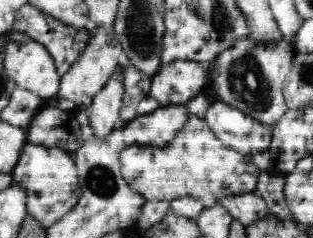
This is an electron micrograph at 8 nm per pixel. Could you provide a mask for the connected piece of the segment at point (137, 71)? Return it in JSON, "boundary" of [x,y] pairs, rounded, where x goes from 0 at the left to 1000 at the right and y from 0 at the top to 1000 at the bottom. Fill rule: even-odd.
{"boundary":[[[399,231],[367,307],[390,370],[380,529],[393,529],[441,487],[438,441],[454,412],[479,403],[489,319],[431,273],[419,239],[403,244]]]}

